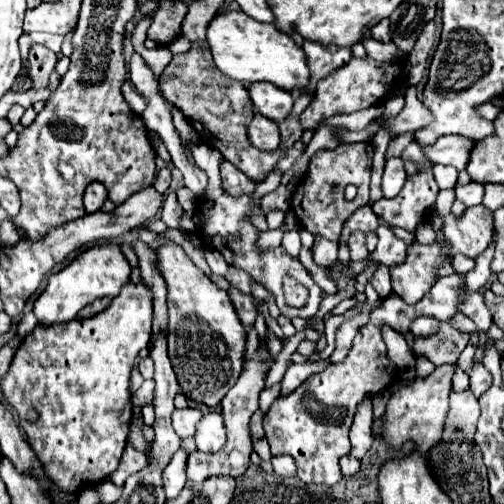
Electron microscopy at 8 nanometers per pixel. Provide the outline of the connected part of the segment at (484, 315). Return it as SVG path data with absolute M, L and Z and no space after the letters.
M481 292L469 294L467 298L463 298L459 312L463 312L465 316L469 316L477 328L481 328L483 332L487 332L487 328L493 324L493 318L489 314L489 308L483 304L485 300L481 300Z

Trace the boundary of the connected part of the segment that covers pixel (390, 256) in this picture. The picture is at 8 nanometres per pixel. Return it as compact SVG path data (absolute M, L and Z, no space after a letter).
M381 224L377 230L377 236L379 236L379 244L375 248L375 252L371 254L371 258L379 264L385 264L385 266L395 266L395 264L401 264L405 260L405 250L407 250L407 244L397 238L389 226Z

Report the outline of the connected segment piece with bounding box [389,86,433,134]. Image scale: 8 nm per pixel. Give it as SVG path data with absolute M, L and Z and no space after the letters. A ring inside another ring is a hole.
M407 86L407 104L401 110L401 114L391 120L391 134L413 134L415 130L425 128L429 122L433 122L433 112L427 106L423 106L423 102L417 98L415 88Z

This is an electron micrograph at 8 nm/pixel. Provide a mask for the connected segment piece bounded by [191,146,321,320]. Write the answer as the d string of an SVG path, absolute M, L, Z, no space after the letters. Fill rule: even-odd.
M193 146L191 148L193 152L193 158L195 158L195 164L205 170L209 182L207 182L207 188L205 188L205 200L199 202L197 206L197 212L199 216L203 218L201 222L201 228L199 228L199 234L201 234L201 240L205 242L207 248L215 248L227 258L227 262L237 268L237 270L243 270L247 272L251 278L255 278L263 288L271 290L277 298L277 306L281 310L283 316L287 318L293 318L293 316L301 316L301 318L311 318L317 308L319 308L319 300L321 300L321 288L309 278L309 274L305 272L305 268L301 266L301 262L295 262L283 248L267 248L267 250L261 250L255 242L257 242L257 236L259 236L259 230L255 228L253 220L251 220L251 212L257 210L259 206L255 204L253 196L251 194L239 194L239 196L231 196L229 192L225 192L221 188L221 176L219 176L219 164L223 160L223 156L209 148L209 146ZM285 276L291 276L295 278L297 282L301 282L307 290L309 290L309 298L307 298L307 304L301 306L301 308L295 308L295 306L289 306L283 298L283 278Z

